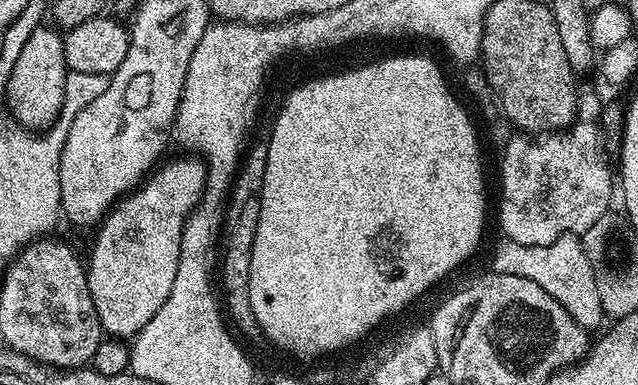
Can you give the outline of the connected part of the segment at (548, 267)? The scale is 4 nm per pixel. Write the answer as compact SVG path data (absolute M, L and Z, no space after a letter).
M577 235L561 236L548 246L520 246L516 242L506 240L494 252L493 271L500 274L516 274L520 278L528 278L536 282L536 286L552 294L581 328L593 330L603 327L604 313L601 306L600 280L594 277L592 259L583 248Z

